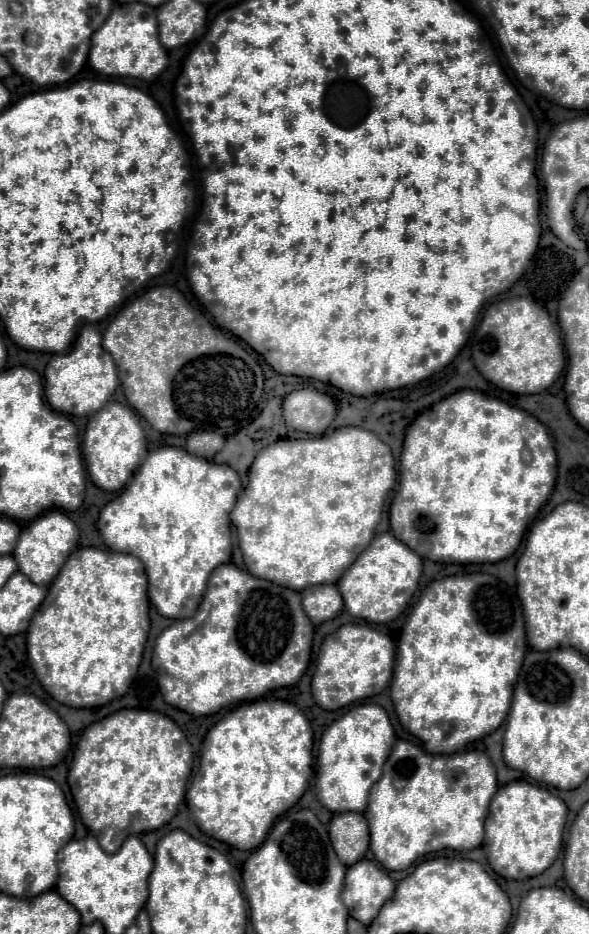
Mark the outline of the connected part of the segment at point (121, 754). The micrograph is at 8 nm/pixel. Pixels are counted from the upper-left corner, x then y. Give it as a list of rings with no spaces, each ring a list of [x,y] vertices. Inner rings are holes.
[[[121,709],[101,721],[91,723],[75,749],[69,769],[69,787],[79,809],[81,821],[107,853],[115,853],[129,835],[141,835],[167,825],[184,801],[191,775],[193,751],[177,723],[149,709]]]

